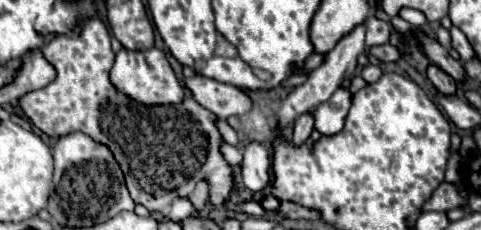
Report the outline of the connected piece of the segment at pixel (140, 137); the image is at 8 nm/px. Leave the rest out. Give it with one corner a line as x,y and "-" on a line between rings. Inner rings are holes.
90,16
90,18
80,18
78,28
80,28
78,36
70,36
70,34
54,36
42,48
42,56
54,66
56,78
48,86
40,90
32,90
18,98
16,108
22,110
24,118
28,118
34,128
48,134
50,138
62,138
72,132
84,132
94,142
106,144
124,172
132,200
136,204
146,206
150,214
164,214
176,198
192,196
196,184
202,180
208,182
208,200
212,206
218,208
224,202
228,202
234,192
234,174
232,174
232,166
224,160
220,152
224,138
218,130
218,116
202,108
190,96
186,96
178,104
162,104
162,106
144,106
132,100
110,82
114,52
110,48
110,34
106,24
98,16

